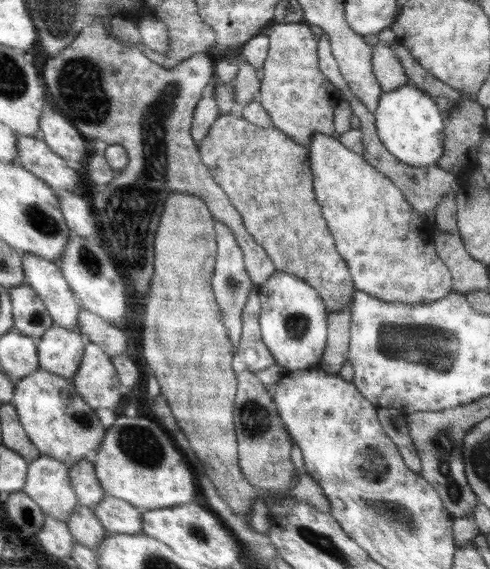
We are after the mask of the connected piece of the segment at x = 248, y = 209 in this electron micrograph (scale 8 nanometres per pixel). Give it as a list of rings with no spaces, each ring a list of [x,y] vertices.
[[[223,113],[211,125],[207,136],[198,144],[199,154],[215,182],[225,191],[231,204],[242,216],[245,229],[264,250],[276,271],[299,277],[317,290],[325,310],[345,310],[352,302],[353,281],[343,258],[335,250],[335,242],[323,218],[314,191],[310,151],[292,141],[281,129],[261,128],[234,113]]]

